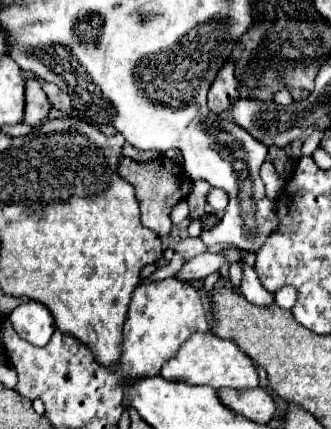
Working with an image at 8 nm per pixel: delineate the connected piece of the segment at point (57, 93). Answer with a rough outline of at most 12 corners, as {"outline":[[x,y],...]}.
{"outline":[[45,82],[45,94],[55,108],[71,116],[71,100],[59,86]]}

